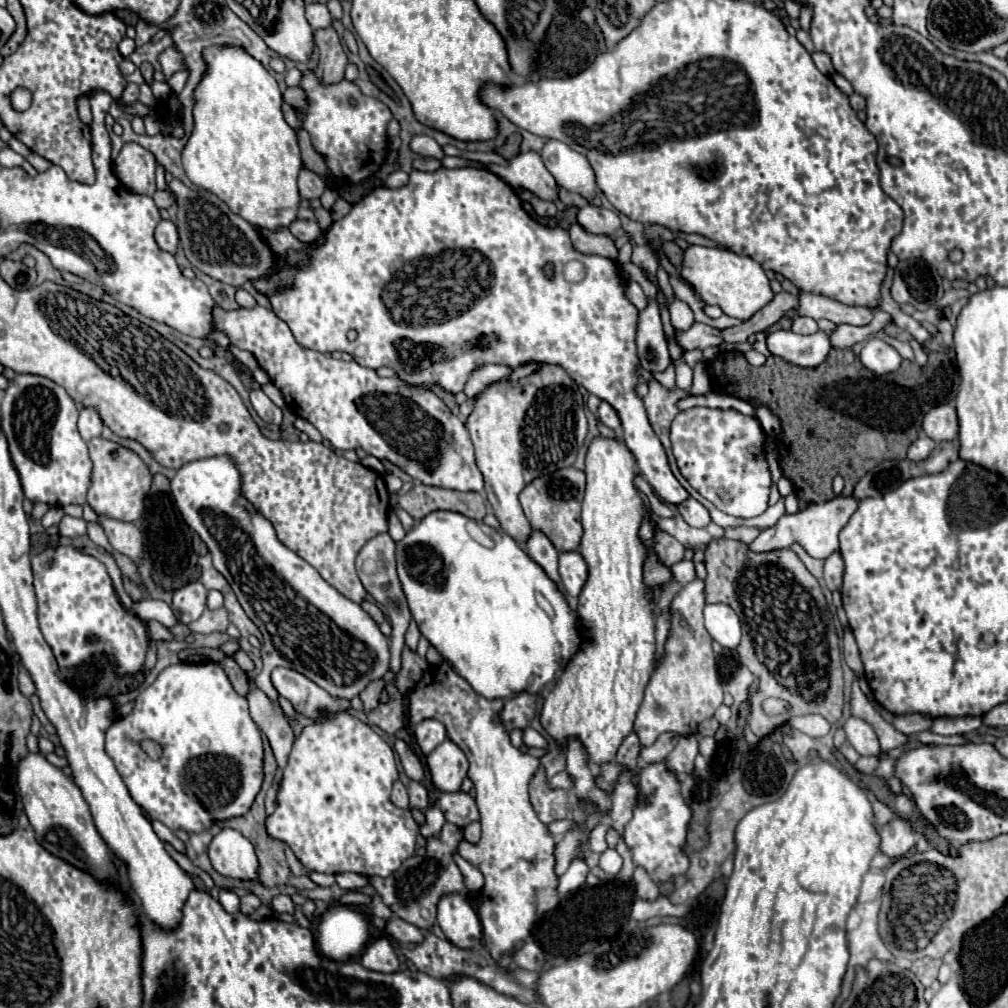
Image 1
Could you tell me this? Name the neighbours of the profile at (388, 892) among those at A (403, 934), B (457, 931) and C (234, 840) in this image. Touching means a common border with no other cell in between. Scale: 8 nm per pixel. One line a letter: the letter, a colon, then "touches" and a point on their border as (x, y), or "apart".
A: touches (409, 922)
B: touches (439, 899)
C: apart

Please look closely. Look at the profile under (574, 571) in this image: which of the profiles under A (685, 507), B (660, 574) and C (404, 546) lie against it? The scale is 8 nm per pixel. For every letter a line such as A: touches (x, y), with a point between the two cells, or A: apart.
A: apart
B: apart
C: touches (566, 597)

